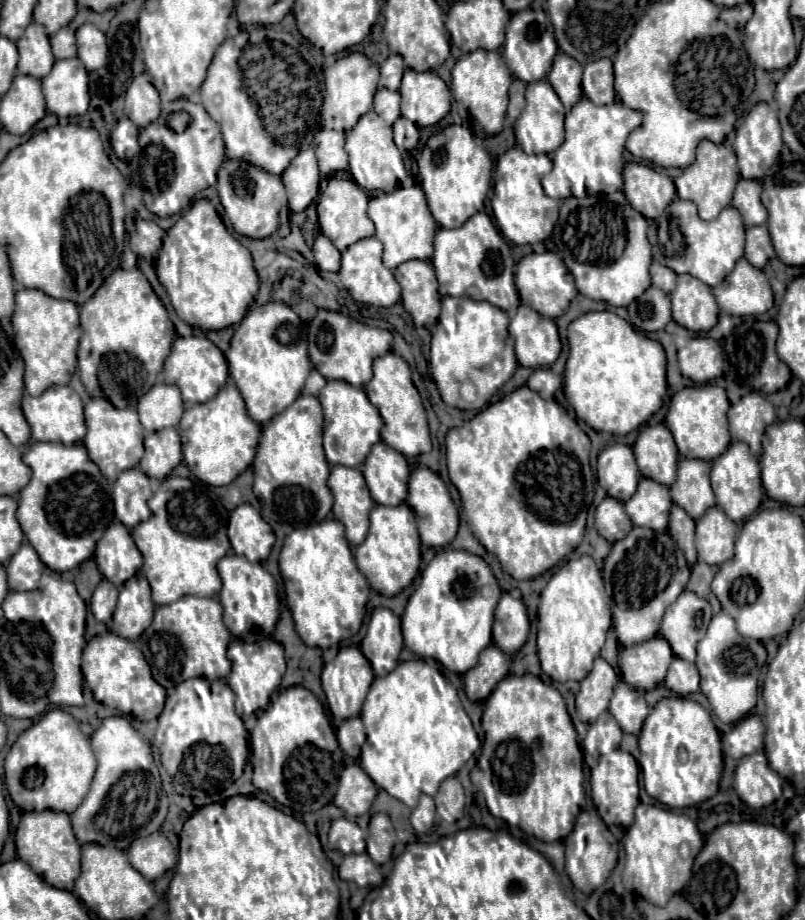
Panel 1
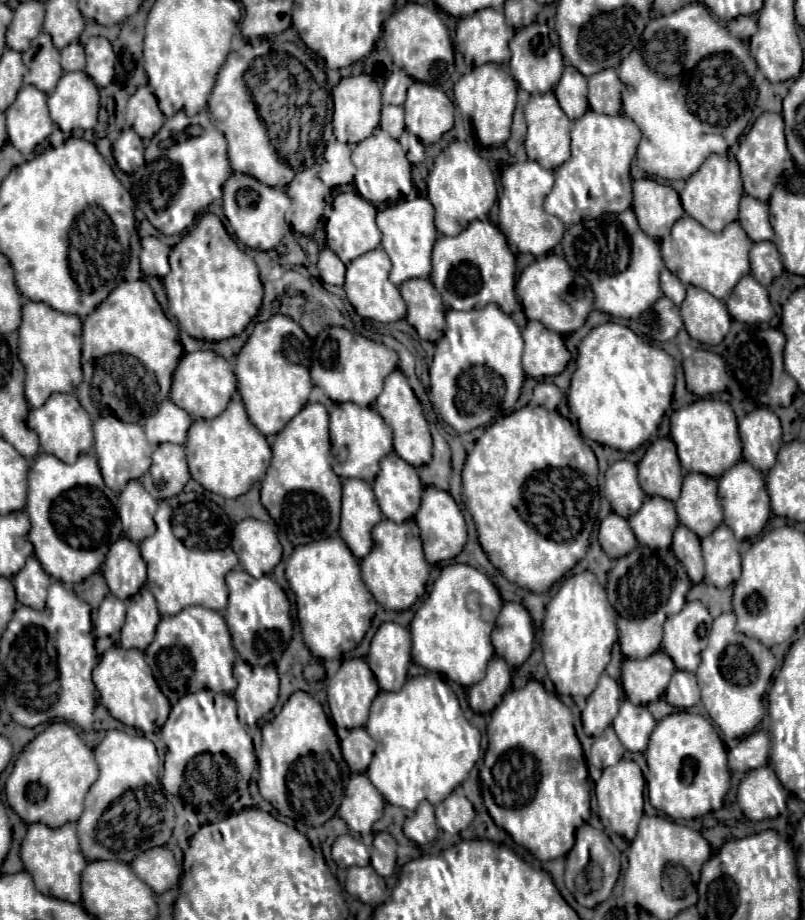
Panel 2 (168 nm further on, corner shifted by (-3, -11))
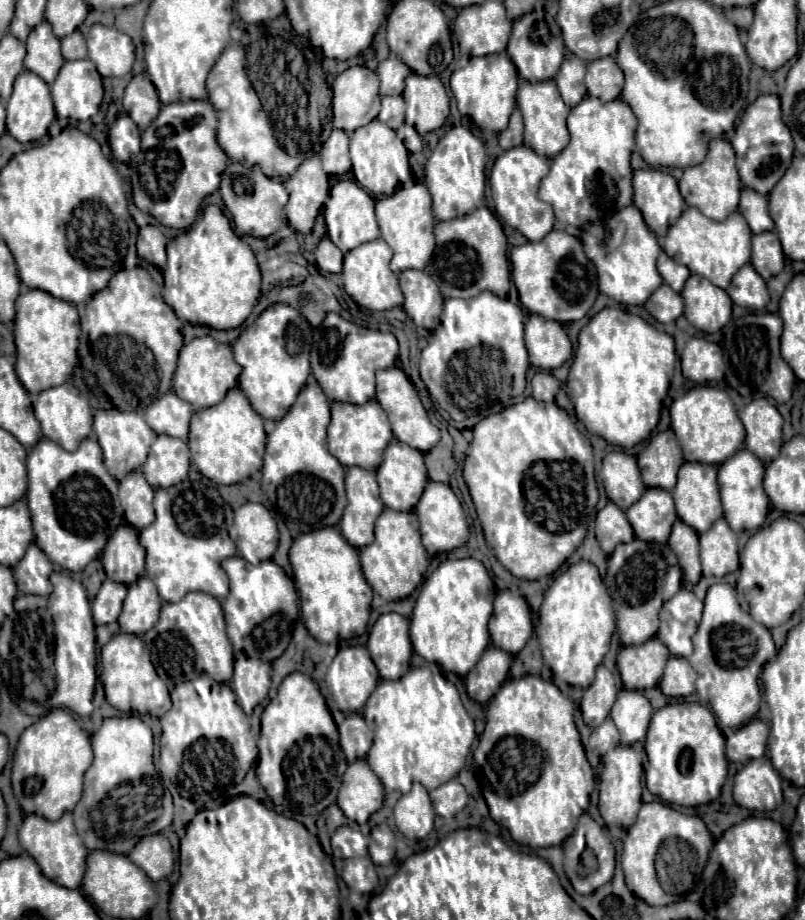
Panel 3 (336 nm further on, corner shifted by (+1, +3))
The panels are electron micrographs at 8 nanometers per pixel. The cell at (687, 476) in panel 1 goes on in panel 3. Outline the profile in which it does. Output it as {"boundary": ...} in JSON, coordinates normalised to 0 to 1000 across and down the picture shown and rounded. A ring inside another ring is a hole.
{"boundary":[[[851,502],[843,509],[843,520],[841,528],[836,530],[836,543],[841,550],[841,561],[846,567],[853,572],[861,572],[868,580],[881,576],[881,572],[896,563],[896,543],[891,537],[891,509],[883,504],[871,504],[871,502]]]}

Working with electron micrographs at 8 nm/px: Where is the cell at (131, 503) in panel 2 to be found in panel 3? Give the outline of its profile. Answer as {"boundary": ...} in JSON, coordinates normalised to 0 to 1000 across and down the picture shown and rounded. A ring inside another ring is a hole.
{"boundary":[[[175,511],[158,515],[148,524],[148,541],[150,541],[150,550],[155,554],[155,565],[168,576],[178,576],[180,572],[185,572],[190,567],[190,563],[193,563],[193,557],[188,550],[190,530],[180,524],[180,517],[175,515]]]}

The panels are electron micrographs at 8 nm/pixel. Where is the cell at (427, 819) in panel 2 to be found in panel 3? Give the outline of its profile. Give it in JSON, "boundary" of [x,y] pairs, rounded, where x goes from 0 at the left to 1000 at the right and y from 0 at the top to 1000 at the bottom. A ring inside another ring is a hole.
{"boundary":[[[513,850],[511,861],[493,870],[488,885],[496,904],[508,913],[525,913],[538,902],[540,883],[533,861],[520,850]]]}

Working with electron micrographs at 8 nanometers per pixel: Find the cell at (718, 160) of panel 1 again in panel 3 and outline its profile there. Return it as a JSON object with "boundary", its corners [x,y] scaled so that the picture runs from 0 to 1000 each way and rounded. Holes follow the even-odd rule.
{"boundary":[[[888,150],[881,157],[881,165],[878,165],[876,174],[866,180],[851,183],[851,189],[843,196],[843,207],[846,207],[846,213],[851,215],[853,224],[868,226],[883,239],[896,241],[908,230],[913,230],[916,220],[918,220],[918,211],[920,211],[920,196],[918,196],[918,187],[916,187],[916,178],[913,178],[913,165],[911,165],[908,157],[898,150]]]}

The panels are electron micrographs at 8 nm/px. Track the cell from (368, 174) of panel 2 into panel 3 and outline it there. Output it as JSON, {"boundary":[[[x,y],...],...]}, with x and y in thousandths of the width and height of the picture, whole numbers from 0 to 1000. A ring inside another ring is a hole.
{"boundary":[[[463,130],[456,137],[451,137],[451,139],[446,139],[436,146],[434,170],[436,170],[436,176],[439,176],[441,196],[446,198],[446,202],[451,202],[463,213],[488,211],[496,202],[511,202],[513,200],[506,161],[493,150],[491,141],[486,141],[483,137],[478,137],[471,130]]]}

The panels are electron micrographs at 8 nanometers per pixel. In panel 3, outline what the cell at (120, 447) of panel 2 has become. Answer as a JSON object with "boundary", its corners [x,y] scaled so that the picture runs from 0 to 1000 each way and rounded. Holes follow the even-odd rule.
{"boundary":[[[145,443],[138,446],[120,446],[118,448],[118,459],[116,459],[116,467],[118,474],[128,487],[128,496],[130,496],[130,507],[135,511],[135,515],[145,522],[155,520],[155,515],[175,509],[175,504],[180,502],[183,493],[185,493],[185,485],[193,480],[195,472],[183,463],[180,454],[170,448],[150,448]]]}

